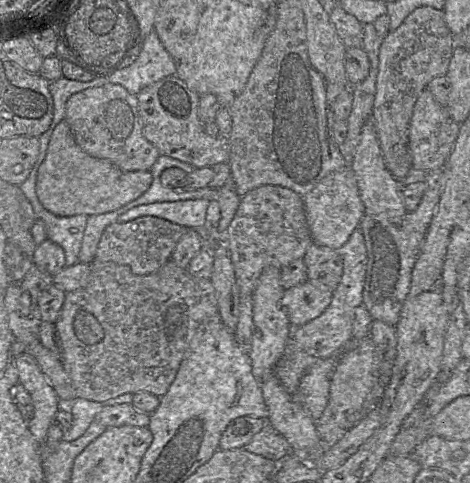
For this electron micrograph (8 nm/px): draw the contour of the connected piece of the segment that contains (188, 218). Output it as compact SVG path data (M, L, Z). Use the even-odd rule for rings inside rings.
M200 198L143 204L119 215L117 222L125 223L142 216L154 216L190 229L201 230L206 222L208 203L208 200Z

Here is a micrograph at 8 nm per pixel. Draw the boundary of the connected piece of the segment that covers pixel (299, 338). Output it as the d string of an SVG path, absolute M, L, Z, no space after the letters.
M357 227L348 241L339 249L335 249L343 260L341 281L333 291L328 308L317 318L300 327L290 325L290 334L284 352L274 369L285 389L292 395L296 394L304 372L322 359L337 355L342 351L352 336L352 323L355 309L363 304L363 287L367 268L367 250L362 231Z

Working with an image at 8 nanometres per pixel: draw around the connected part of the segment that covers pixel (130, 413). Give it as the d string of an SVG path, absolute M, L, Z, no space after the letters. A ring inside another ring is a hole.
M131 403L104 405L94 420L106 428L126 425L148 427L150 414L136 410Z

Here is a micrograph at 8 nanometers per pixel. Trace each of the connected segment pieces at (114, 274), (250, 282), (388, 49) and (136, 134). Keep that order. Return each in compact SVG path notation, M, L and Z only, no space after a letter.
M93 260L89 264L91 274L85 288L65 293L61 312L55 322L57 336L61 345L61 362L69 375L76 397L104 403L126 393L149 392L157 397L164 396L174 381L179 366L184 359L192 339L199 327L209 318L220 316L214 286L209 279L192 276L187 268L178 267L172 260L168 260L158 271L148 275L134 275L130 268L114 262L98 262Z
M263 185L240 198L237 211L226 230L226 246L234 268L240 296L251 296L267 266L283 268L303 258L313 243L307 224L303 198L291 189Z
M430 6L417 7L397 29L383 38L372 112L383 153L393 150L394 146L406 150L406 133L417 98L433 78L447 73L453 49L453 34L445 23L443 10Z
M107 83L74 93L66 102L65 120L85 153L108 160L122 171L149 171L160 156L142 135L136 96L119 84Z

